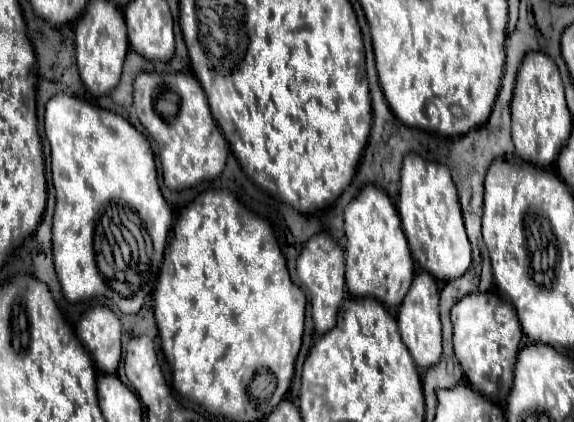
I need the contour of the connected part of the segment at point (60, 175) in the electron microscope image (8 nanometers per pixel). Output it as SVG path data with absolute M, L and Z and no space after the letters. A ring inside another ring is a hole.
M58 92L46 104L46 138L52 148L52 180L56 190L52 248L56 274L66 300L80 302L88 298L108 296L118 304L120 312L138 314L146 294L154 288L154 280L158 276L168 232L172 226L172 210L158 186L150 142L122 116L92 106L86 100L80 100L66 92ZM116 198L138 212L154 248L152 256L148 258L148 276L144 276L144 284L136 286L136 292L132 296L120 296L108 286L98 270L94 252L94 228L98 212L106 202Z

